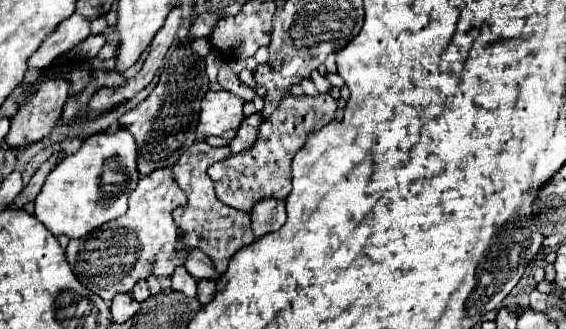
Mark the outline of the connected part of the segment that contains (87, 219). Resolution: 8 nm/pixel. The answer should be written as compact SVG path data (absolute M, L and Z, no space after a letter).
M119 127L85 139L75 155L61 159L47 175L47 181L35 199L33 215L53 237L67 235L69 239L81 239L103 223L121 217L127 211L127 199L139 181L135 155L137 145L133 143L133 135Z

